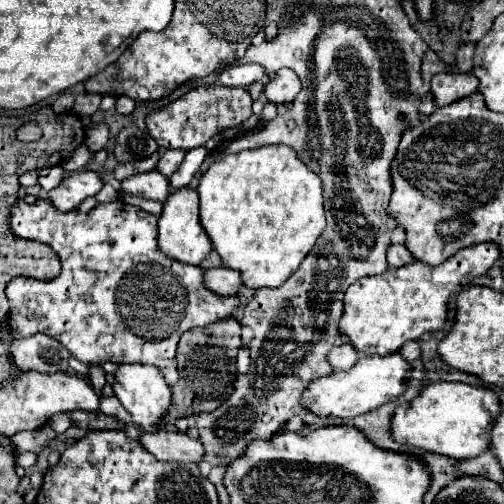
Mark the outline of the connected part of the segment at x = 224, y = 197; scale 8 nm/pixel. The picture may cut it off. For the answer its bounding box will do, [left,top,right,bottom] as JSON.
[197,144,325,288]

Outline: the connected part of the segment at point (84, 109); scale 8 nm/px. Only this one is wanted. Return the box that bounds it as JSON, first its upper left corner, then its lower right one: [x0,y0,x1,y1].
[73,94,101,116]

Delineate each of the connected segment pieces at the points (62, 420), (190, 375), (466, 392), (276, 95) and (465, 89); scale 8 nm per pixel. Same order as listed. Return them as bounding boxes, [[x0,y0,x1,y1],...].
[[47,414,71,434],[165,318,243,424],[391,382,501,460],[265,68,301,104],[431,72,479,106]]

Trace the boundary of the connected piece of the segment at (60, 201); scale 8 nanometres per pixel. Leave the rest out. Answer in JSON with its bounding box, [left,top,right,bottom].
[49,170,103,212]

